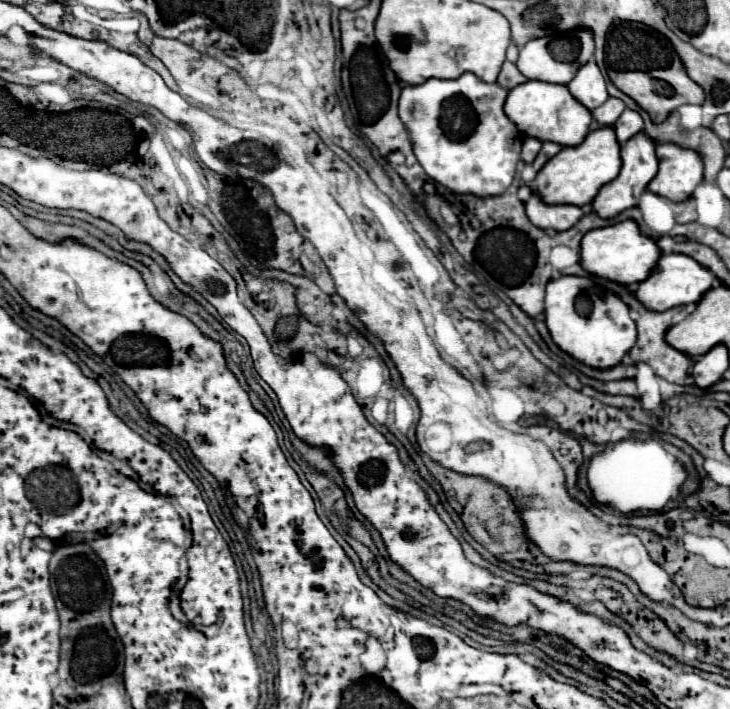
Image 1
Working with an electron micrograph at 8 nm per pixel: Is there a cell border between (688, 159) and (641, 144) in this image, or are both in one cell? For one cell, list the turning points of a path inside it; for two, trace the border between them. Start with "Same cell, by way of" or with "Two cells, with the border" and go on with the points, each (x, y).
Two cells, with the border (648, 191), (649, 182), (657, 176), (659, 171), (659, 159), (656, 153), (658, 143)

